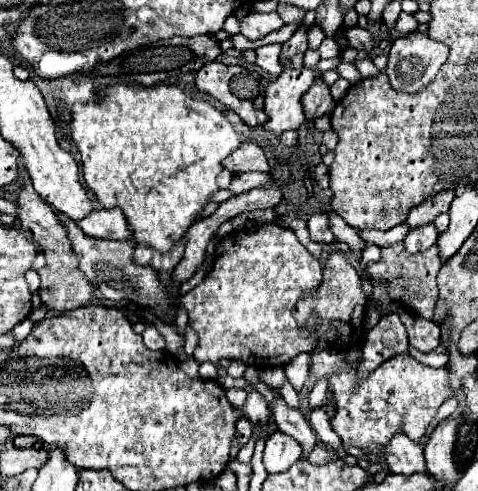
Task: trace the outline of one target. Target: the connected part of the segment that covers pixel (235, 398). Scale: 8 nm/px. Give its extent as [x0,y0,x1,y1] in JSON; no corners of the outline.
[226,388,247,407]

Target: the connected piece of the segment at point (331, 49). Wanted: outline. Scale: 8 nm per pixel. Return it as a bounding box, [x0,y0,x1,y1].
[319,38,341,58]

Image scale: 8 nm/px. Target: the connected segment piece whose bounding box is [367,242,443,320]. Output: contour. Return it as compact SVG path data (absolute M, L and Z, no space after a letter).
M397 242L397 244L381 248L381 260L379 262L371 262L367 266L367 274L373 278L373 282L385 284L387 290L389 290L389 296L395 302L401 302L401 304L409 306L415 314L419 314L425 320L433 320L437 294L439 294L435 276L437 276L441 264L443 264L441 258L437 258L437 246L431 246L425 252L409 254L403 248L403 242Z

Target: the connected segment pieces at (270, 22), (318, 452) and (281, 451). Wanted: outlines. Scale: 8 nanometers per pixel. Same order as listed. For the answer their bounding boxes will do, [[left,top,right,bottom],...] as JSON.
[[241,12,283,40],[309,446,339,464],[263,432,301,474]]

